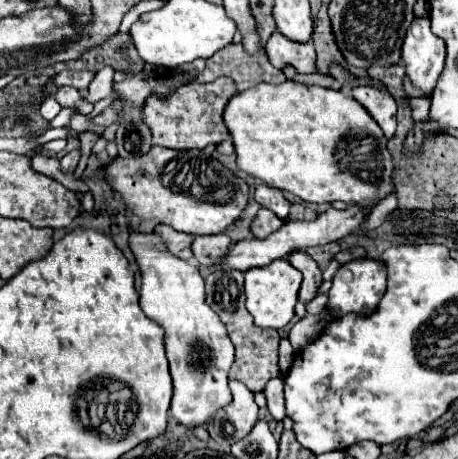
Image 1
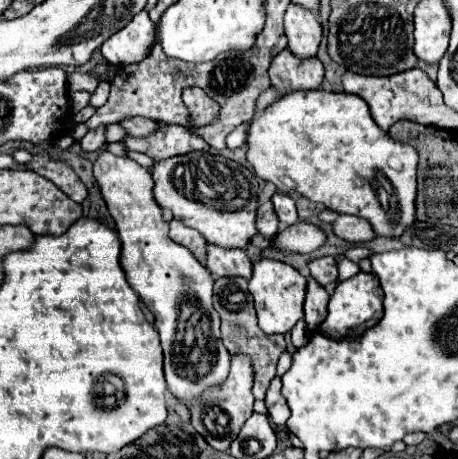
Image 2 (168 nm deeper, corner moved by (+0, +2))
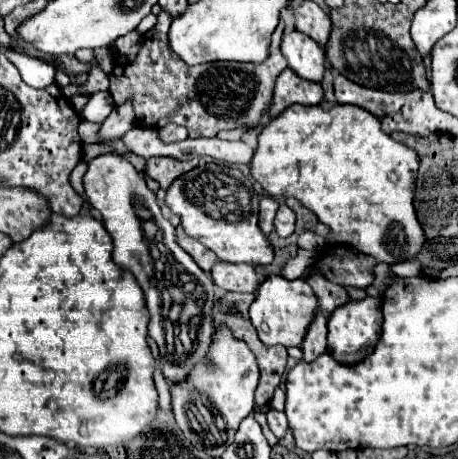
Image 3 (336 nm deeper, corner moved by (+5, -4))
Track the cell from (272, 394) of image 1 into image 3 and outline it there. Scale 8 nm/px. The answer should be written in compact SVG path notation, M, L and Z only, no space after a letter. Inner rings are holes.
M269 410L267 412L267 420L269 420L269 428L271 432L277 436L277 438L283 438L289 424L287 424L287 416L283 412L277 412L277 410Z

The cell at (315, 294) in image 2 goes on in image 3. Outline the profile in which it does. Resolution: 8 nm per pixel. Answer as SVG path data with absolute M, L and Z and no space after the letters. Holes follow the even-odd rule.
M317 314L303 340L303 360L313 362L315 358L319 358L319 354L325 352L327 352L327 320L323 314Z

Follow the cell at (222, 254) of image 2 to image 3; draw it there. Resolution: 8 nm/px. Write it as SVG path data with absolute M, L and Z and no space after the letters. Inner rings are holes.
M217 262L211 270L211 276L219 288L225 288L229 292L253 292L255 294L255 290L259 288L259 280L251 264Z

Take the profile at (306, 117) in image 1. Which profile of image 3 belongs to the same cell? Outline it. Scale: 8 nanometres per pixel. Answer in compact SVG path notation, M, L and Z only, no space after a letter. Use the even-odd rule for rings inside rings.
M335 104L331 106L329 110L325 110L323 106L289 106L281 116L273 118L259 134L259 146L255 150L255 156L251 160L251 176L275 198L283 196L293 196L297 198L301 204L305 204L309 210L315 212L315 216L319 218L319 222L323 222L325 226L329 226L331 234L326 238L327 244L347 244L357 248L359 252L363 254L371 254L377 258L377 262L383 262L383 264L397 264L397 262L405 262L405 260L411 260L415 258L421 248L423 248L423 242L427 240L425 238L425 232L421 228L421 224L417 222L417 216L415 216L415 208L413 208L413 194L415 194L415 174L419 170L419 156L415 150L407 148L405 144L401 142L395 142L389 134L385 134L381 130L381 122L379 118L375 118L371 112L363 110L363 108L357 108L357 106L341 106L341 104ZM399 226L403 230L403 240L397 240L395 236L391 236L391 230Z

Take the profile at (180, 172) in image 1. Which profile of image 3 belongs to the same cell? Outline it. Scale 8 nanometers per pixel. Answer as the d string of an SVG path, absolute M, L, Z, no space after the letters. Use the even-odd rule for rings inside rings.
M201 162L195 170L183 174L171 184L165 204L181 216L181 224L187 234L211 248L223 262L247 262L263 266L273 262L273 248L257 224L259 198L253 190L253 182L235 166Z

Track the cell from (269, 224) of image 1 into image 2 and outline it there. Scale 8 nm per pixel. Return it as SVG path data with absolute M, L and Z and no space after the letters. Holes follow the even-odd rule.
M264 202L260 208L258 208L258 214L256 214L256 228L258 228L258 234L262 234L264 238L274 238L278 234L278 228L280 228L280 222L278 222L278 216L272 208L272 202Z

